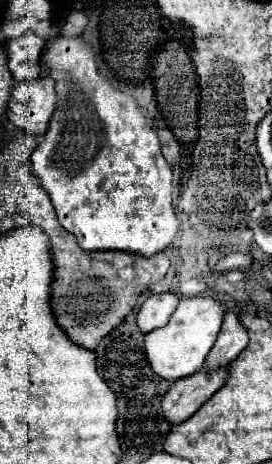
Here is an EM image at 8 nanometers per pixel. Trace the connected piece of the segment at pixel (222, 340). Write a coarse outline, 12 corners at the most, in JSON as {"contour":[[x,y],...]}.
{"contour":[[239,308],[223,326],[207,356],[205,370],[227,366],[247,346]]}

